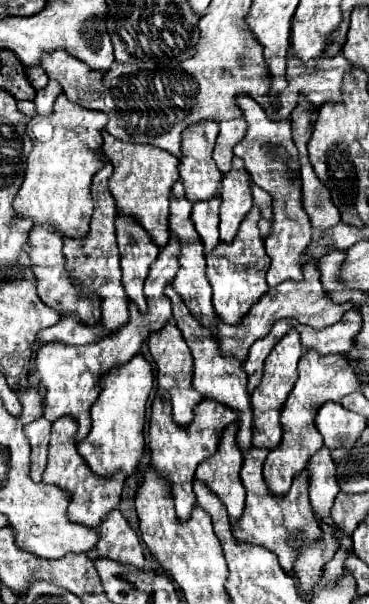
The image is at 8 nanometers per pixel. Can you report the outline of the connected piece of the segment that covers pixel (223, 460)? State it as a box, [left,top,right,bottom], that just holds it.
[195,423,245,525]

